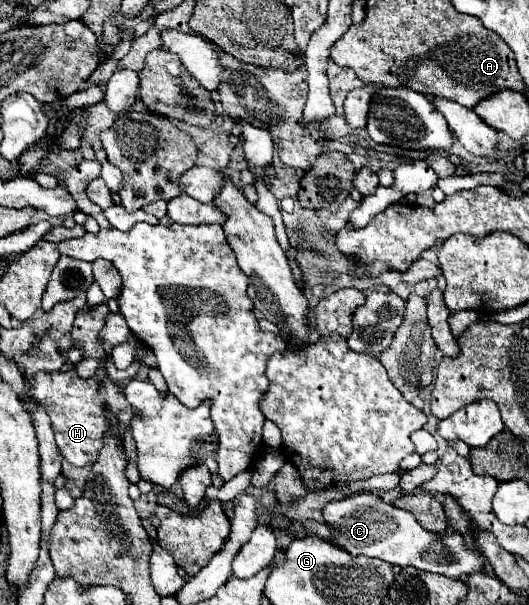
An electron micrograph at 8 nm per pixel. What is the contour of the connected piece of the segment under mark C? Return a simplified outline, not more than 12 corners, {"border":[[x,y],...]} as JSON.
{"border":[[372,493],[322,509],[332,543],[452,579],[484,571],[462,535],[430,533]]}

